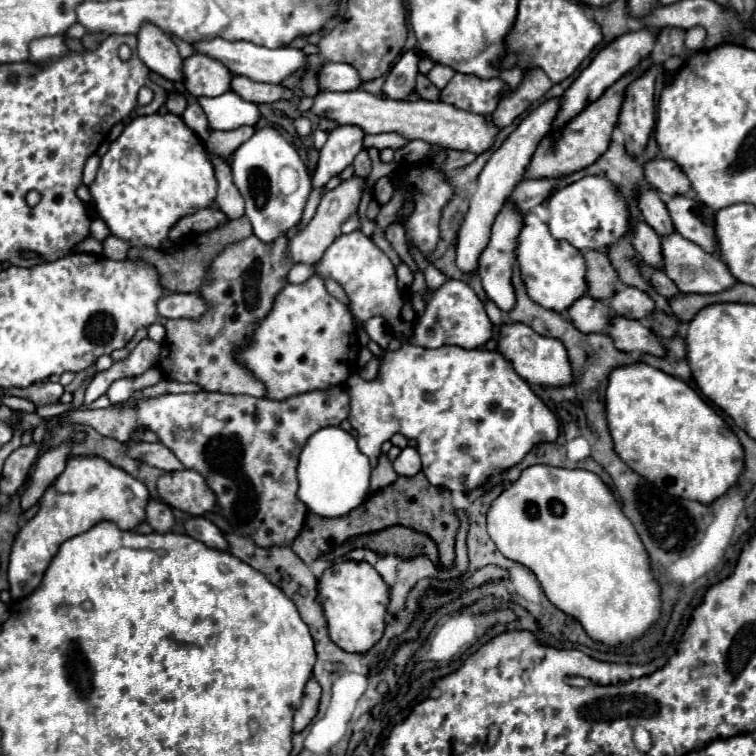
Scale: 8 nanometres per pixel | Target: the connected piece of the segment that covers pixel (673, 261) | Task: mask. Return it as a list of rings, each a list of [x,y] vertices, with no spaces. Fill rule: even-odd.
[[[678,231],[664,235],[660,239],[660,249],[662,249],[662,265],[664,273],[680,287],[682,293],[718,293],[736,283],[728,267],[712,253],[706,253],[702,247],[696,243],[684,239]]]

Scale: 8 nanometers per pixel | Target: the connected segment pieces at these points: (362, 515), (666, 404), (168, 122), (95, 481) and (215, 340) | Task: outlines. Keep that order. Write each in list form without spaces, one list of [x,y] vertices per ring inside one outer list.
[[[418,473],[414,477],[398,477],[388,487],[372,493],[356,511],[352,511],[344,517],[324,519],[324,517],[308,513],[304,529],[300,531],[300,535],[294,539],[294,543],[290,547],[304,563],[312,563],[314,559],[320,557],[320,553],[328,553],[330,549],[342,545],[346,541],[346,537],[380,531],[380,529],[386,529],[390,525],[404,525],[404,527],[412,527],[416,531],[430,535],[438,545],[440,565],[452,567],[452,563],[454,563],[454,537],[456,537],[460,521],[454,513],[450,491],[444,487],[432,487],[422,473]]]
[[[646,363],[610,371],[606,419],[620,459],[670,495],[712,503],[734,487],[744,471],[744,449],[726,421],[682,379]]]
[[[152,113],[132,119],[122,135],[110,143],[110,149],[102,155],[96,179],[88,189],[98,217],[108,225],[114,237],[128,241],[132,247],[160,249],[168,241],[168,231],[176,225],[176,219],[214,203],[218,183],[202,139],[186,127],[182,117],[172,113]]]
[[[98,455],[70,457],[66,469],[40,497],[38,513],[16,533],[8,567],[12,599],[22,599],[40,585],[46,567],[50,565],[58,547],[66,539],[72,539],[88,531],[100,521],[112,521],[124,531],[136,529],[136,525],[144,521],[146,503],[148,503],[146,485],[128,475],[124,469],[108,463]]]
[[[250,235],[248,239],[240,239],[240,243],[232,243],[232,247],[224,247],[224,251],[212,259],[208,279],[204,279],[204,287],[198,291],[212,309],[198,319],[168,319],[166,323],[166,339],[158,365],[164,367],[168,379],[198,383],[204,391],[264,397],[264,385],[234,359],[234,349],[252,337],[256,325],[272,309],[274,297],[286,285],[286,275],[292,267],[286,243],[286,235],[280,235],[280,239],[272,243]]]

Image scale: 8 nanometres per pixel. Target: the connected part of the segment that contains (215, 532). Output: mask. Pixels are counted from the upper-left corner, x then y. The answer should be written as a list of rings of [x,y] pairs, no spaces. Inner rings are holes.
[[[190,517],[184,521],[184,529],[186,529],[186,535],[206,543],[208,547],[214,547],[214,549],[228,549],[228,543],[226,539],[222,537],[220,529],[208,521],[208,519],[202,519],[202,517]]]

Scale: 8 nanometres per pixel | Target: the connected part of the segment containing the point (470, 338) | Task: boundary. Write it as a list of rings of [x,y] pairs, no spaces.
[[[446,279],[446,283],[432,293],[424,311],[426,313],[422,313],[422,317],[418,319],[418,325],[414,329],[414,339],[412,339],[412,343],[420,347],[436,349],[444,345],[458,345],[462,349],[478,349],[494,333],[494,325],[490,323],[482,301],[464,281],[458,279]]]

